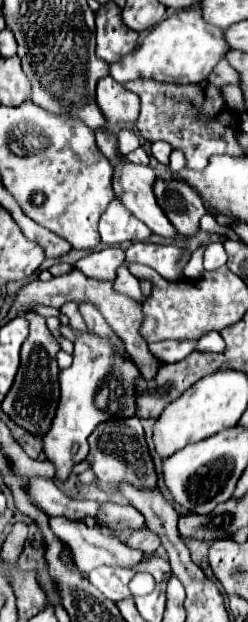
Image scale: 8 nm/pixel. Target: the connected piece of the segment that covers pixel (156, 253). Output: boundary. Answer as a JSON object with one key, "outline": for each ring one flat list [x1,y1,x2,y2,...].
{"outline":[[135,242,129,248,123,250,125,252,125,260,123,266,129,268,129,264,145,264,151,266,153,270,157,270,165,280,179,280,183,278,183,270,179,266,181,256,183,256,183,248,169,244,169,246,161,246,161,244,151,244,151,242]]}

